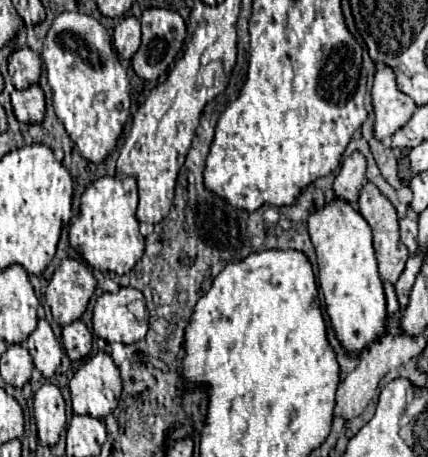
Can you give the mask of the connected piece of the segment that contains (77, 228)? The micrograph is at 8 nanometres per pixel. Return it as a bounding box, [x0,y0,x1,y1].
[70,176,144,274]

